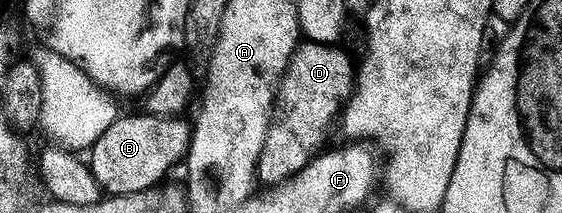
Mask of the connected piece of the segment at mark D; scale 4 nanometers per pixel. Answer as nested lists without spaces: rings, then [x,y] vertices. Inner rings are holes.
[[[305,41],[291,57],[289,68],[277,86],[267,137],[263,137],[263,149],[257,162],[258,184],[265,183],[266,188],[276,187],[298,175],[326,146],[328,127],[332,123],[334,126],[355,86],[355,63],[339,48],[331,43]]]

